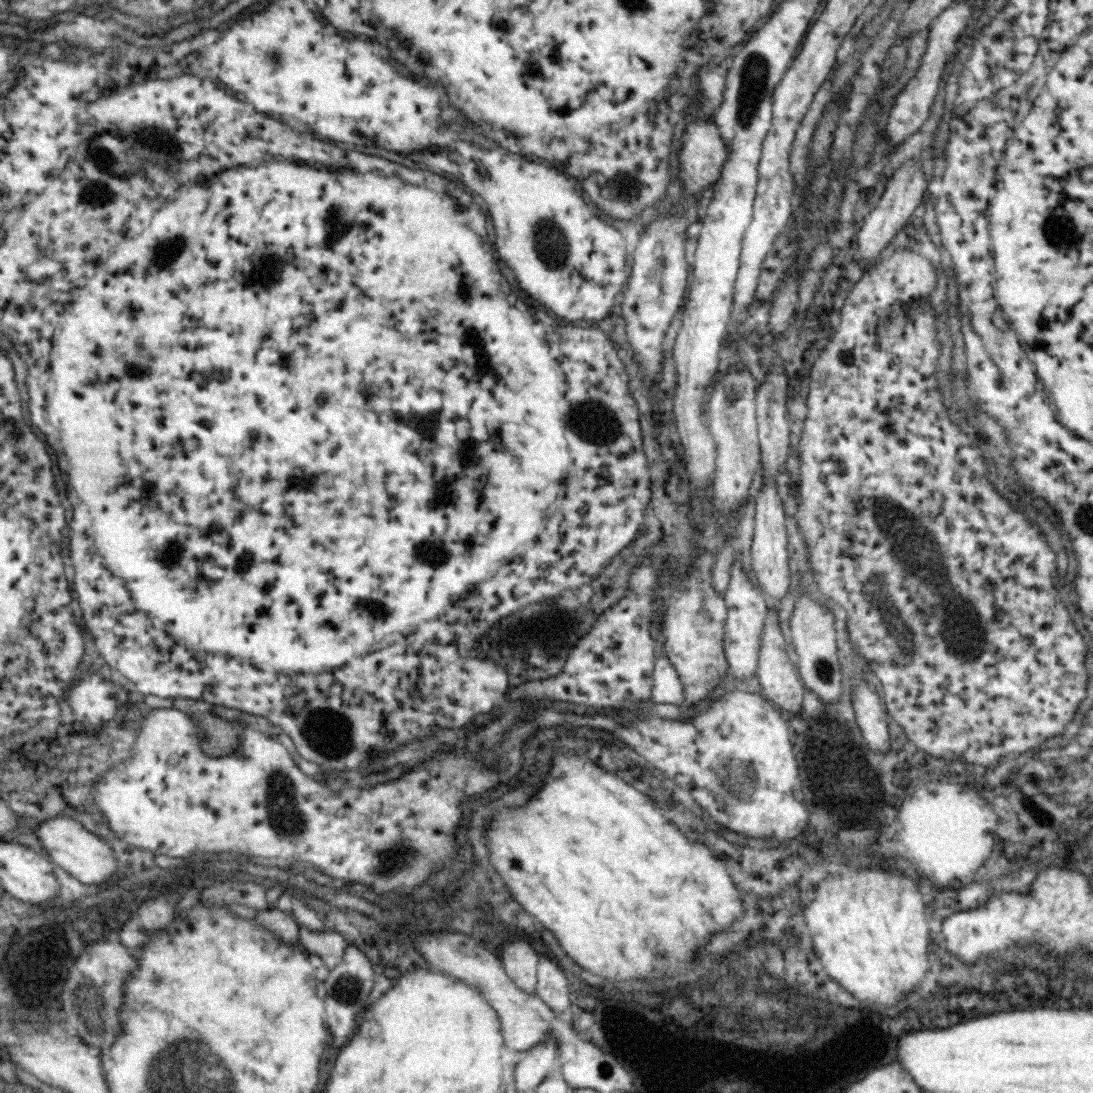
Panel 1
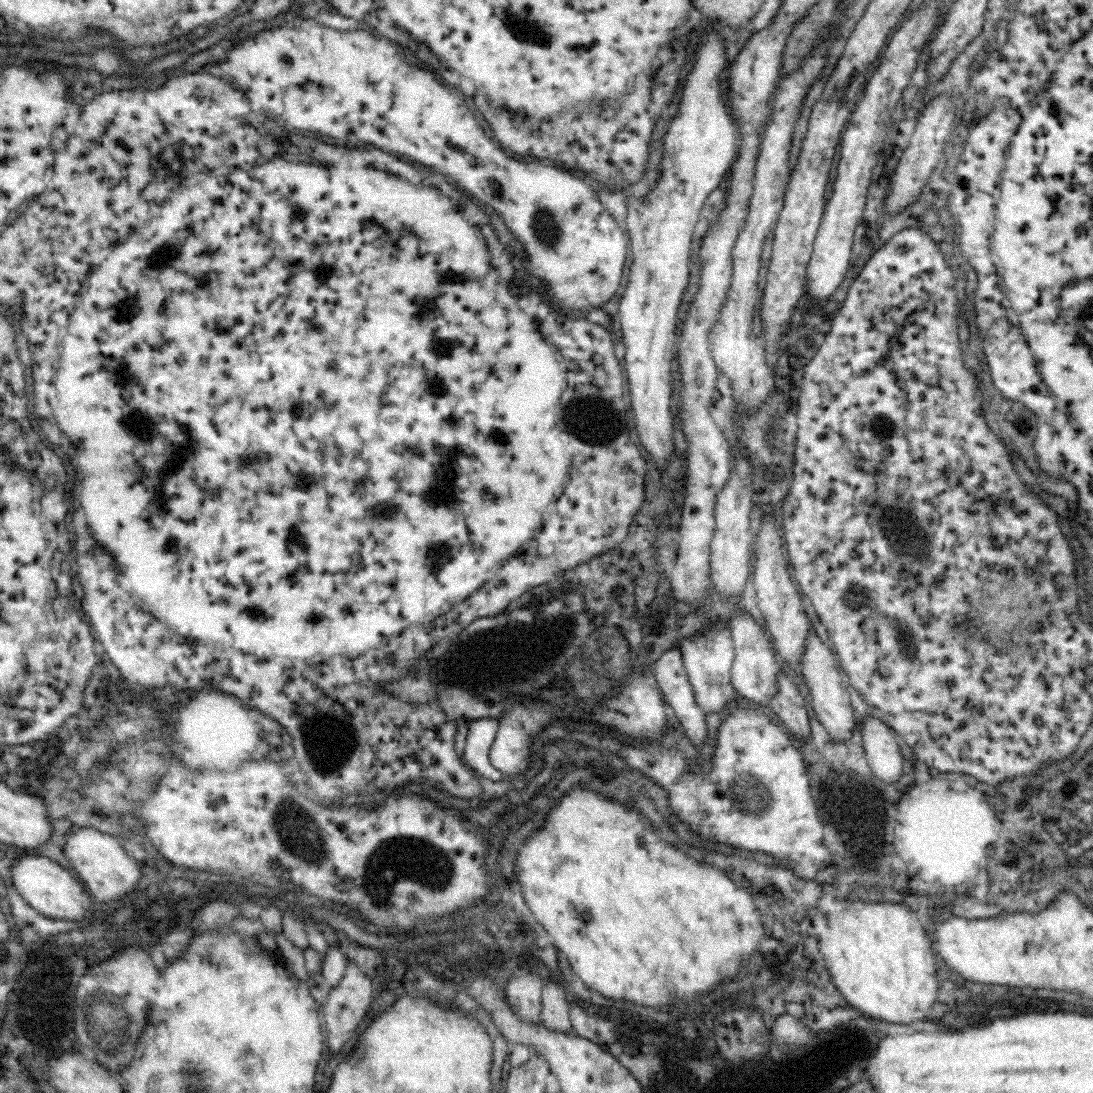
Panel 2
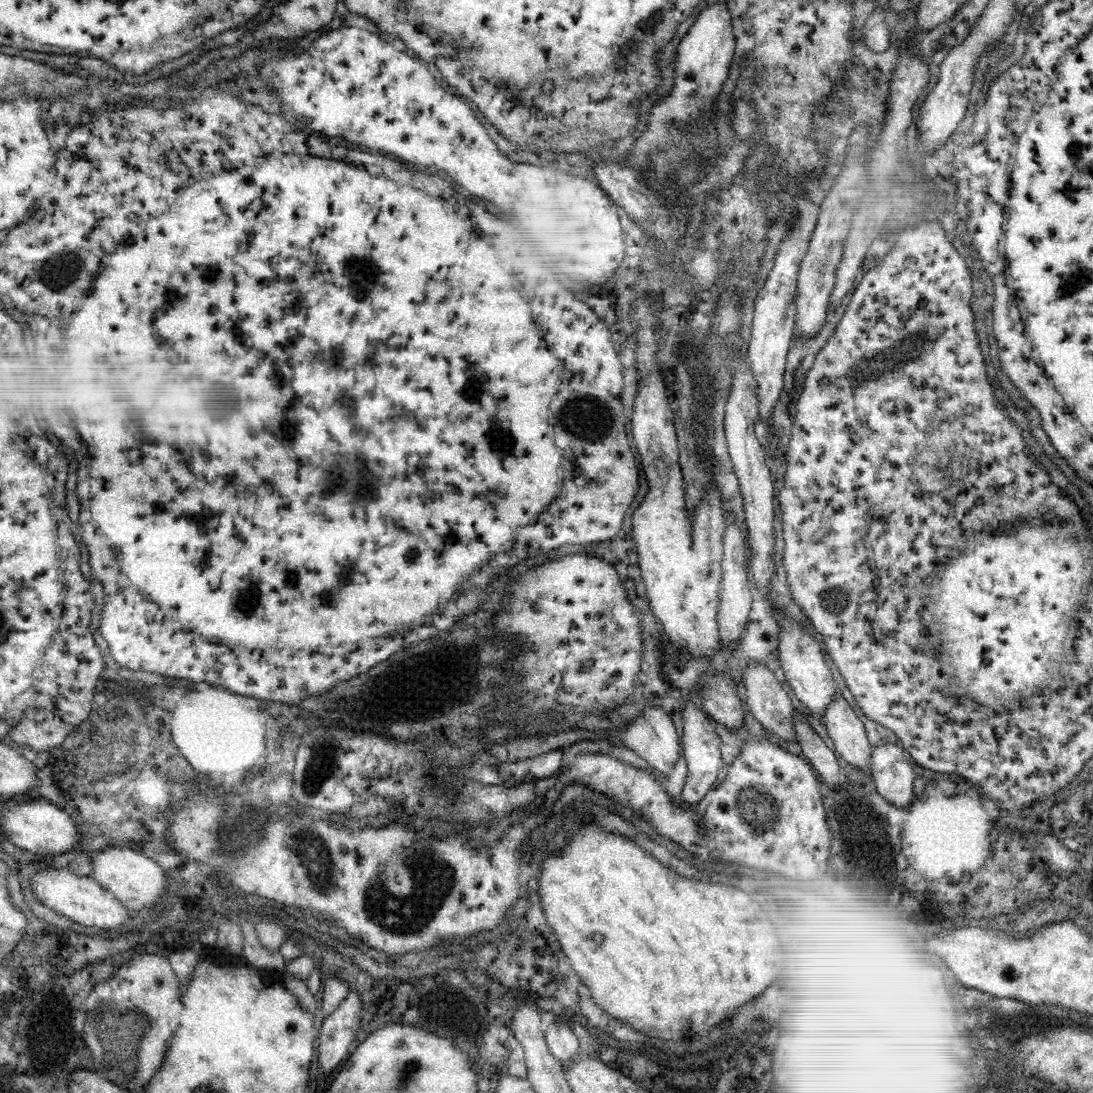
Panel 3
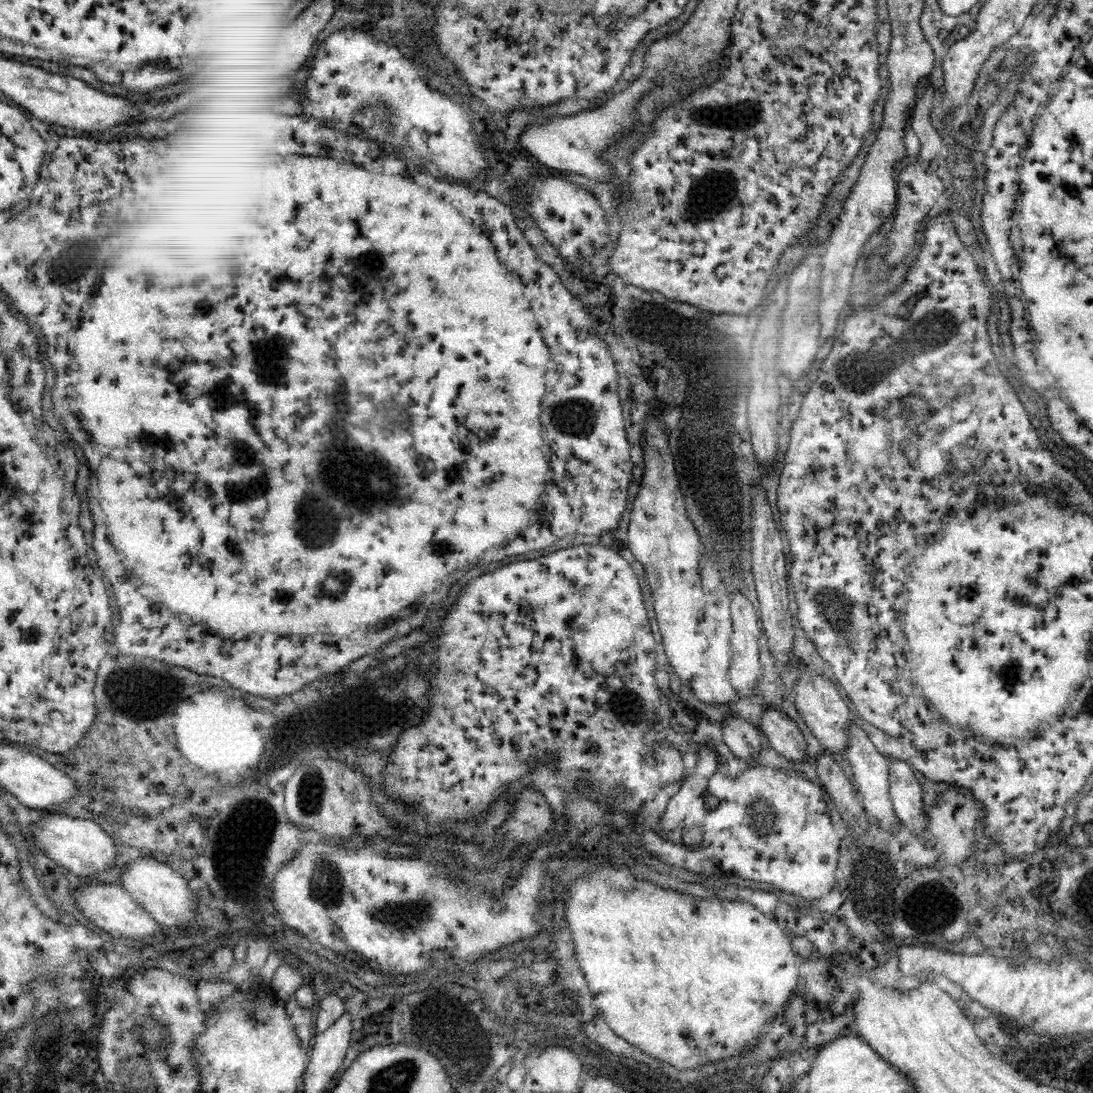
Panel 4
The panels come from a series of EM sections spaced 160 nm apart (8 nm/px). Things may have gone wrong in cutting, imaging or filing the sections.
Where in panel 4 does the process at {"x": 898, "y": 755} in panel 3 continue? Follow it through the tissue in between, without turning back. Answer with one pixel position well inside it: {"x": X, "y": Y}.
{"x": 906, "y": 797}

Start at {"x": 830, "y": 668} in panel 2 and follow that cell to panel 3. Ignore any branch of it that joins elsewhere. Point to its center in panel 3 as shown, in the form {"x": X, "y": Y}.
{"x": 847, "y": 732}

